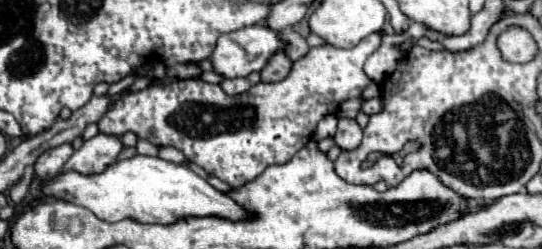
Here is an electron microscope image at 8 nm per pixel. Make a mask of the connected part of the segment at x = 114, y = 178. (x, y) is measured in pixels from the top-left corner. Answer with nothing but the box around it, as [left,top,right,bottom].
[43,154,255,224]

